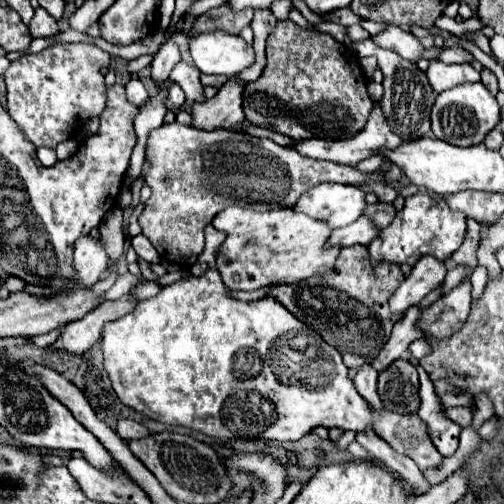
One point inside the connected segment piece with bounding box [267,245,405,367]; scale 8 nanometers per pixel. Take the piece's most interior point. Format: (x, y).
(349, 308)

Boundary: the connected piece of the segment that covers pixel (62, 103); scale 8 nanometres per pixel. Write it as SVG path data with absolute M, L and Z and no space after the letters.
M53 43L37 55L27 55L9 65L5 71L5 85L7 85L7 111L19 123L25 137L37 147L57 147L61 141L73 137L79 127L91 119L101 115L105 109L105 79L99 73L101 67L109 65L109 53L101 51L95 45L87 43Z

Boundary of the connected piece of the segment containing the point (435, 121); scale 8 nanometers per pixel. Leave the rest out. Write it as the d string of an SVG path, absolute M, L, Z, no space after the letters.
M465 83L453 89L447 89L437 95L437 101L431 111L431 129L437 139L445 139L457 147L469 147L483 143L485 135L495 129L499 123L499 105L497 99L487 91L483 83Z

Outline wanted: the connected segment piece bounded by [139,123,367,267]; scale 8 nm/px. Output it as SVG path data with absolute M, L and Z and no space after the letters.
M163 123L147 135L145 159L149 163L149 171L145 173L145 181L151 187L151 197L147 207L139 215L141 233L153 243L161 259L177 263L181 267L189 267L197 261L203 251L203 229L213 221L213 217L229 205L241 205L257 211L283 209L291 207L307 189L333 181L333 183L361 183L367 175L355 171L347 165L339 165L333 161L317 161L311 157L299 155L295 149L281 147L269 139L259 139L251 135L239 135L233 131L199 131L181 123Z

